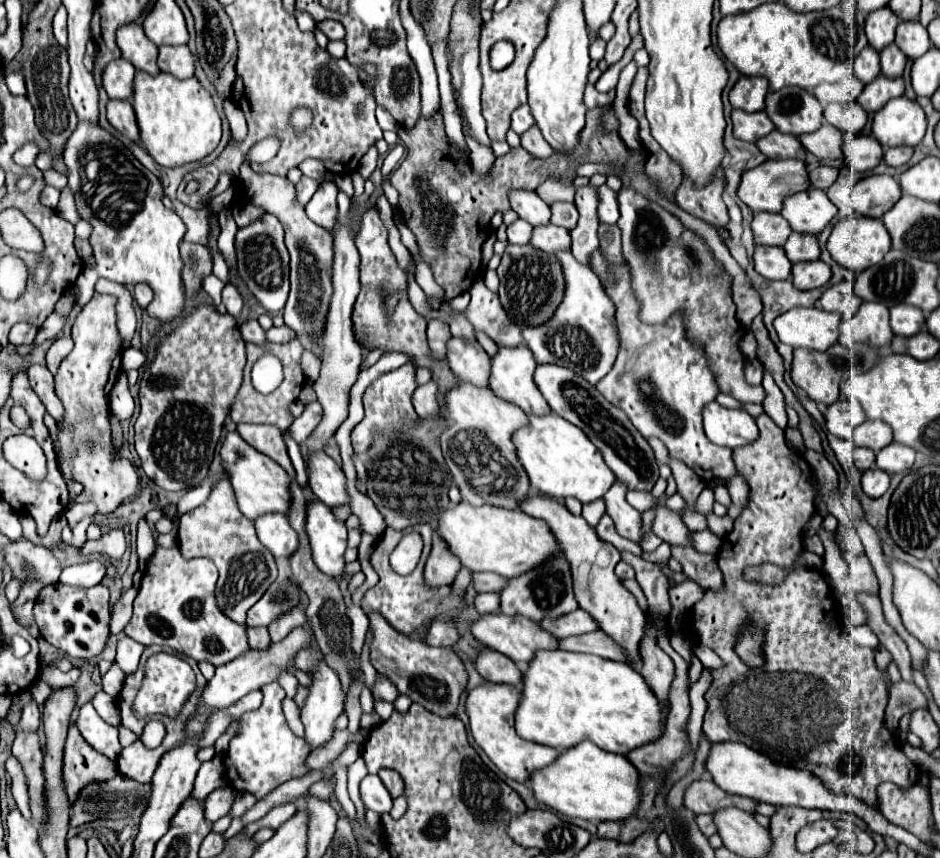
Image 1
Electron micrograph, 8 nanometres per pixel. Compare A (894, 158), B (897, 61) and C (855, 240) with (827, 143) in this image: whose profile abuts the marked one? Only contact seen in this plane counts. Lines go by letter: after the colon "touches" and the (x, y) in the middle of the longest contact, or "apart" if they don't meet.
A: apart
B: apart
C: apart

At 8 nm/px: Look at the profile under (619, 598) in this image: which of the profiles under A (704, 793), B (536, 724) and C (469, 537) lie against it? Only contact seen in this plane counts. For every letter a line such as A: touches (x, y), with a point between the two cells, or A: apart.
A: apart
B: touches (631, 665)
C: touches (547, 526)

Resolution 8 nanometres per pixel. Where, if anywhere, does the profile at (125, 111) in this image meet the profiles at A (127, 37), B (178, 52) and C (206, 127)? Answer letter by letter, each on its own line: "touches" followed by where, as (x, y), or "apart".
A: apart
B: apart
C: touches (135, 120)

